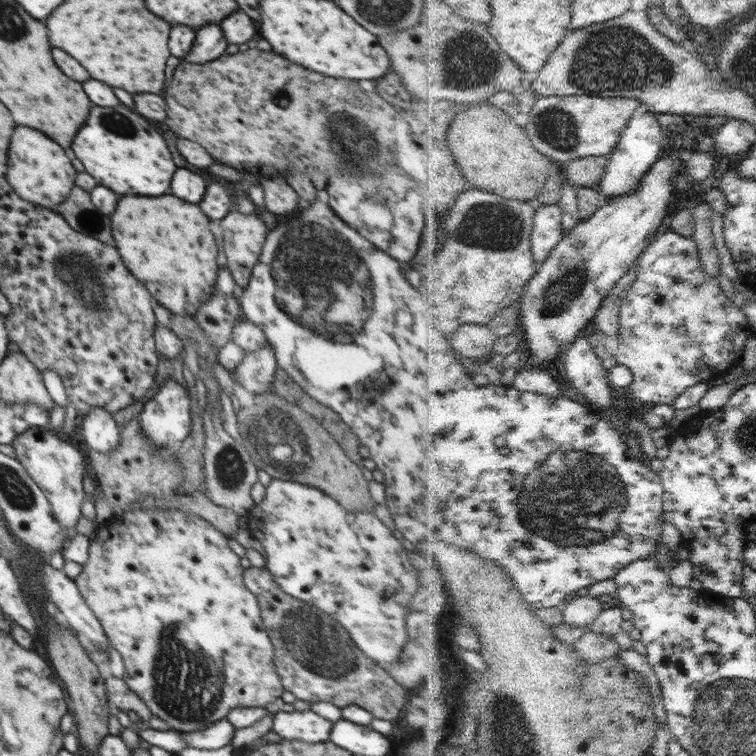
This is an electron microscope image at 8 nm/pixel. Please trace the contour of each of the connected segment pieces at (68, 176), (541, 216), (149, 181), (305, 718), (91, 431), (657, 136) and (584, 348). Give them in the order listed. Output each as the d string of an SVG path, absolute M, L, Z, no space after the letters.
M18 126L12 136L12 146L8 152L8 168L5 174L9 186L22 199L52 209L66 200L75 185L77 171L66 156L64 148L52 142L46 134L38 130Z
M538 203L533 230L533 251L541 265L564 240L564 209L560 204Z
M94 106L90 110L88 122L80 128L80 134L76 134L72 150L98 184L118 194L162 196L170 192L170 180L176 172L170 150L154 126L150 126L148 120L132 112L128 106Z
M311 710L279 711L273 715L272 731L282 739L319 743L329 740L332 725L332 721Z
M94 407L83 417L82 436L86 446L101 452L109 454L121 441L120 425L114 421L112 413L102 408Z
M654 112L646 113L642 117L634 117L630 121L628 129L624 131L619 146L610 156L611 161L601 189L605 198L625 196L625 194L636 192L644 177L651 172L651 169L661 159L665 144L662 124L658 120L658 116L654 116Z
M589 337L576 340L562 361L566 369L564 375L571 387L576 388L590 402L594 402L598 409L614 408L614 387L610 381L610 372Z

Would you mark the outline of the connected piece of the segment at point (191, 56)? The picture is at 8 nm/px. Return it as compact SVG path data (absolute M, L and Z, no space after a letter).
M207 24L195 32L192 50L185 56L186 62L206 64L225 54L229 42L219 24Z

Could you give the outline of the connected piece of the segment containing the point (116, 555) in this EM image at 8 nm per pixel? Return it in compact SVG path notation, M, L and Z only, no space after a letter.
M134 509L133 511L116 512L110 521L98 522L90 535L88 560L83 571L74 578L86 605L96 615L103 626L112 648L118 650L124 662L123 680L128 688L135 692L151 710L154 716L164 720L169 728L175 731L194 732L204 730L225 716L236 707L264 707L270 702L280 700L285 691L275 669L275 648L271 643L269 632L263 622L257 598L243 581L246 562L243 561L228 545L228 536L216 530L212 524L201 516L194 516L178 509Z

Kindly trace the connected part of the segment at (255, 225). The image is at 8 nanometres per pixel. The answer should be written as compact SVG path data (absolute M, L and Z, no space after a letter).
M236 209L220 220L224 237L224 242L218 244L223 246L221 257L224 265L229 266L233 279L244 288L262 254L268 221L262 212L242 214Z

